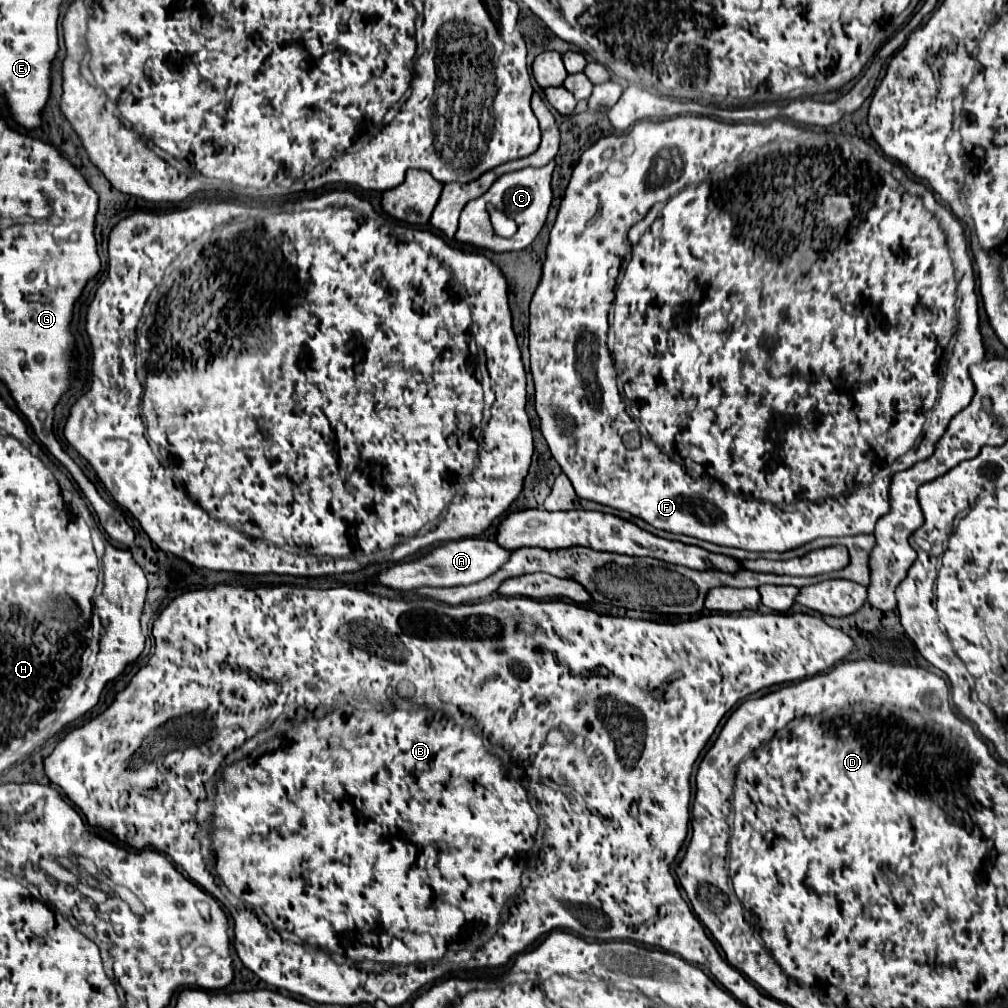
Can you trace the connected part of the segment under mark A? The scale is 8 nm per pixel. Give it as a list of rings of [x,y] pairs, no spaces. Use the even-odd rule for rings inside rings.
[[[468,537],[468,539],[444,543],[444,545],[436,547],[434,551],[430,551],[428,555],[424,555],[424,557],[420,557],[416,561],[394,565],[388,571],[382,571],[376,581],[380,585],[388,585],[392,589],[420,589],[420,587],[468,585],[468,583],[482,581],[482,579],[490,577],[492,573],[496,573],[500,569],[500,565],[506,565],[510,553],[512,551],[496,545],[496,541],[492,541],[492,539]]]

